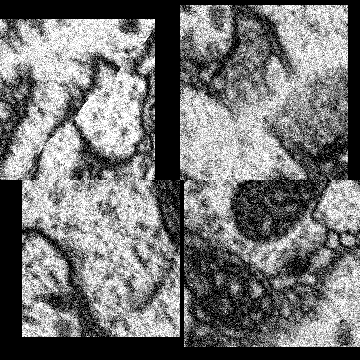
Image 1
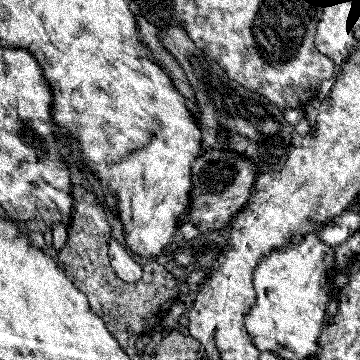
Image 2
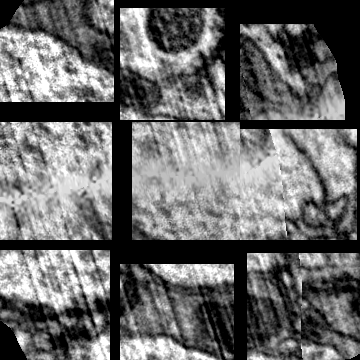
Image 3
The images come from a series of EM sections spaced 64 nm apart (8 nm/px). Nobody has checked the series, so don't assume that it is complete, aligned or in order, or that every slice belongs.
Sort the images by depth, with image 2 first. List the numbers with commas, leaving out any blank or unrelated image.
2, 1, 3

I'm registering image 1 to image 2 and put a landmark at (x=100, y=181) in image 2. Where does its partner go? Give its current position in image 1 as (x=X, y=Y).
(x=258, y=13)

